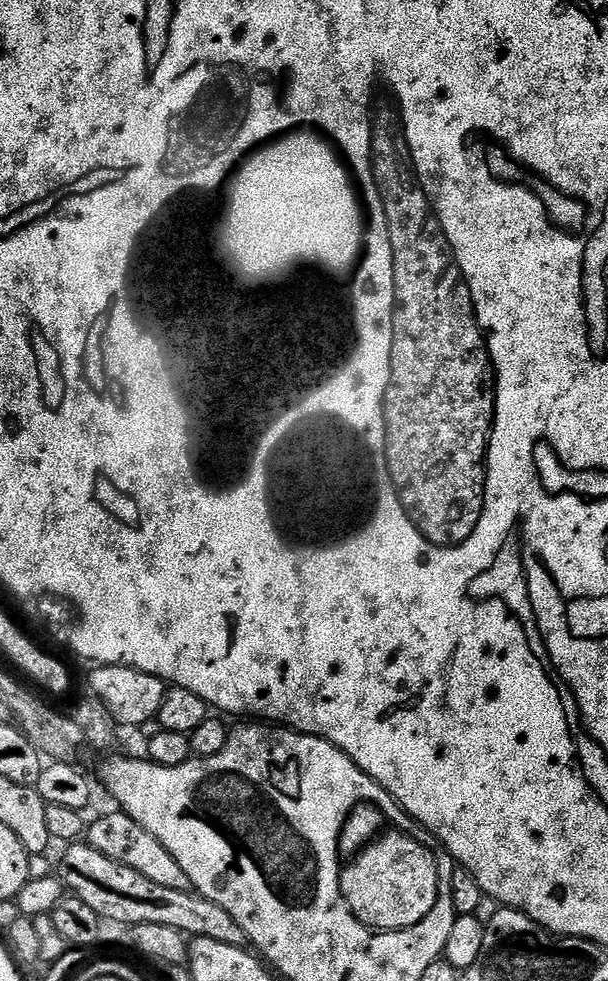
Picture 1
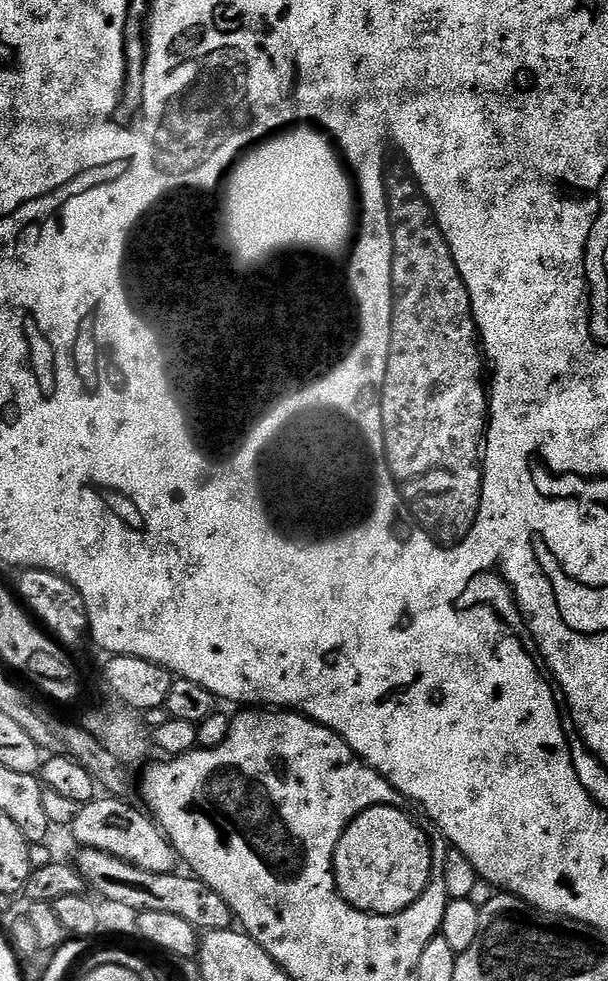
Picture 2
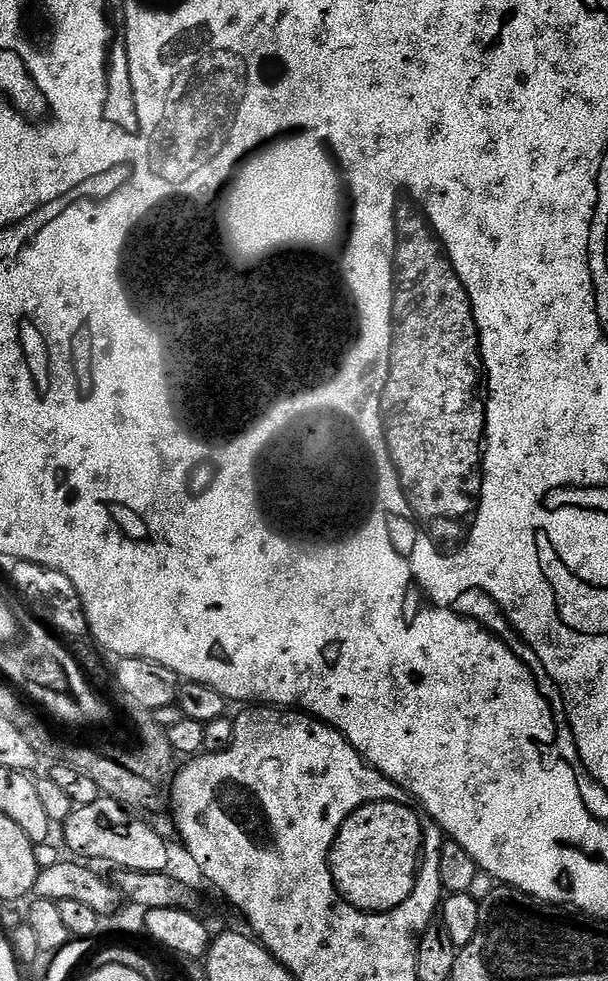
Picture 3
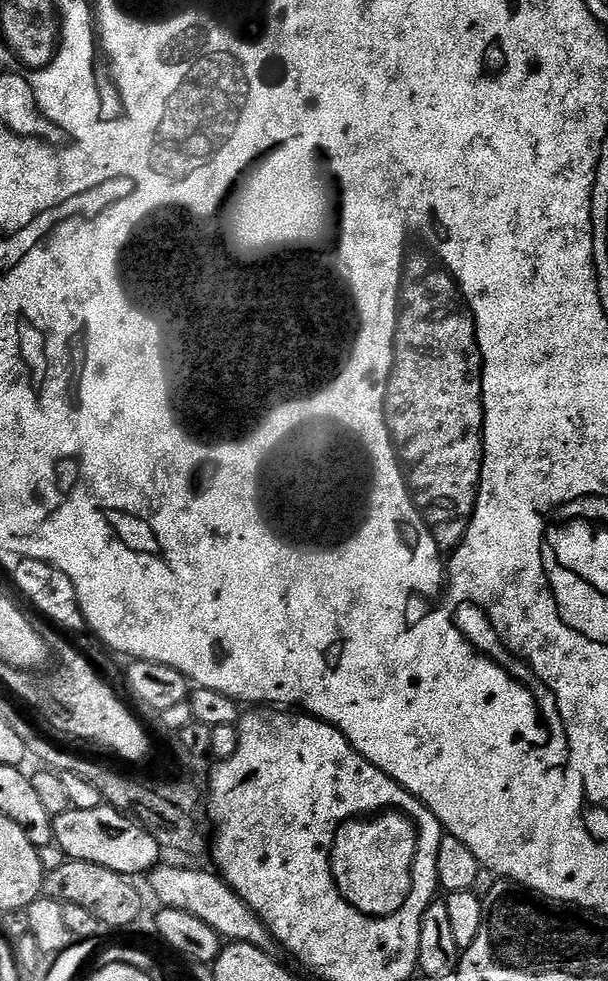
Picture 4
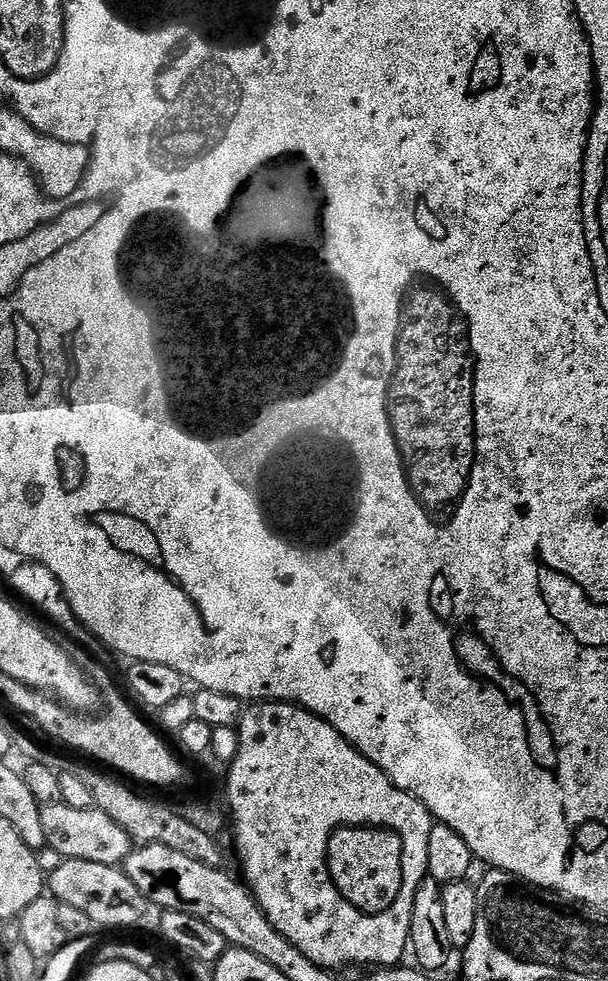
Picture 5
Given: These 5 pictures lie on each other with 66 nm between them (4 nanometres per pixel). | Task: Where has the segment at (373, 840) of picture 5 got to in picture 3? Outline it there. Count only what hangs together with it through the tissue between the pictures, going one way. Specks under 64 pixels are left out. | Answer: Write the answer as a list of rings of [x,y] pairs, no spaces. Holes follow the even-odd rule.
[[[395,800],[364,804],[348,816],[331,846],[328,864],[336,891],[362,912],[389,912],[413,893],[424,832],[422,818],[406,805]]]

